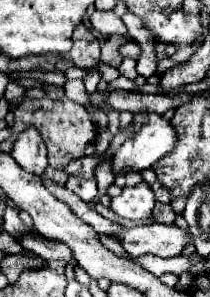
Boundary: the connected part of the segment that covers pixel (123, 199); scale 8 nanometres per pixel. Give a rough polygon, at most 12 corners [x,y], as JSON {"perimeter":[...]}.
{"perimeter":[[149,184],[123,188],[109,208],[121,218],[143,222],[155,196]]}

